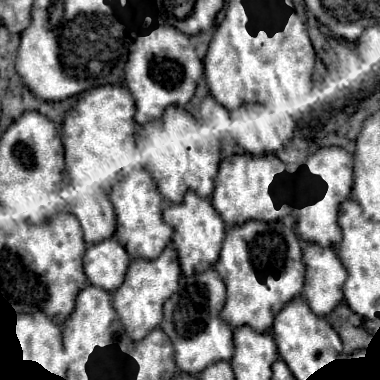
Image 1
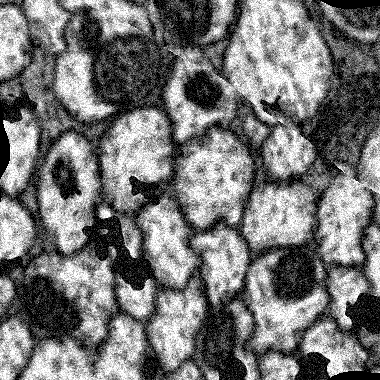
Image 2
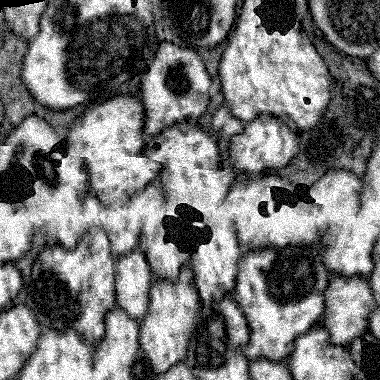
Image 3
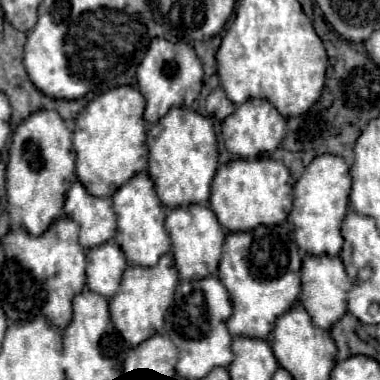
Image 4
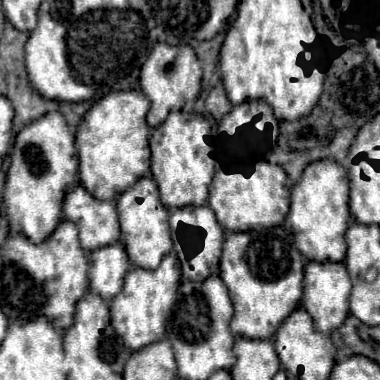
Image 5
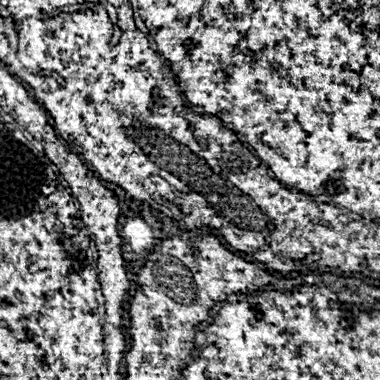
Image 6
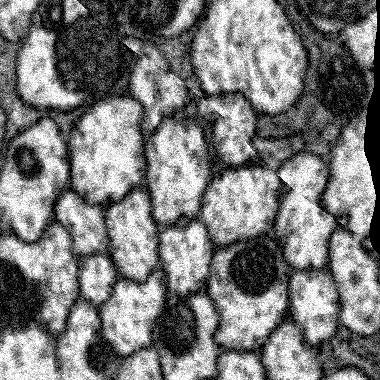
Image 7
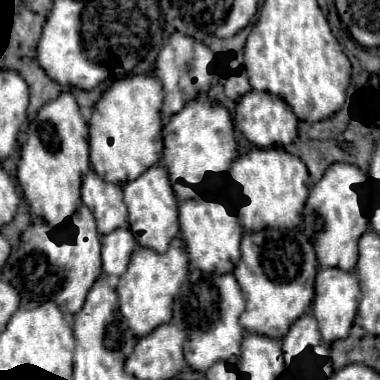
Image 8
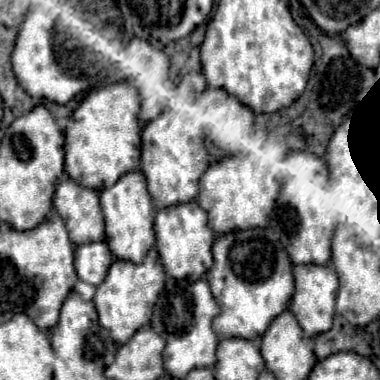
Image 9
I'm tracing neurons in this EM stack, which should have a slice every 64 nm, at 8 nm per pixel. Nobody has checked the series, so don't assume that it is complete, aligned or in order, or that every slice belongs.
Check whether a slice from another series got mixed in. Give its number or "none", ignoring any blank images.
6

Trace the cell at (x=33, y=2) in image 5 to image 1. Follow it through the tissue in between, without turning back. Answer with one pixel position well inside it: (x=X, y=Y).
(x=13, y=0)

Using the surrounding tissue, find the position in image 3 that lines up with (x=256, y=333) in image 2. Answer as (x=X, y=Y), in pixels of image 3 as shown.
(x=246, y=336)

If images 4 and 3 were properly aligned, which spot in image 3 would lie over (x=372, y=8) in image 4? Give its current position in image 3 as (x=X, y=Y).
(x=372, y=29)

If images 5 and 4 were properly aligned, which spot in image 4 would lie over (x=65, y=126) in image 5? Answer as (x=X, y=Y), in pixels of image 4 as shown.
(x=64, y=124)

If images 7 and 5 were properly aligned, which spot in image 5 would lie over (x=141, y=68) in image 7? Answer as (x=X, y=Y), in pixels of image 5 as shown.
(x=155, y=64)

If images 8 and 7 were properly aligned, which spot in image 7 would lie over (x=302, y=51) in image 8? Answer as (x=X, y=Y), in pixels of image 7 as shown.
(x=258, y=46)

